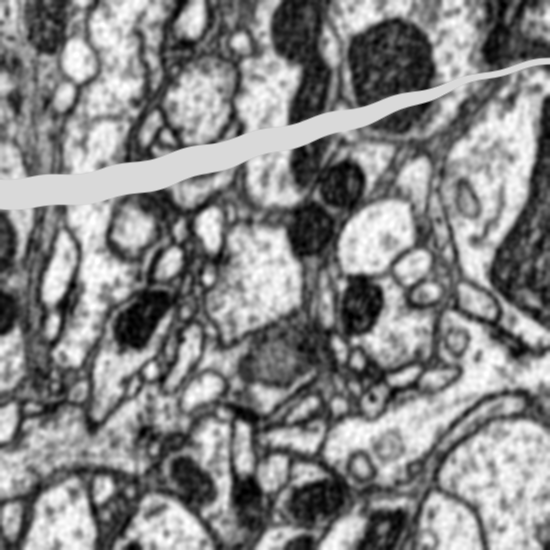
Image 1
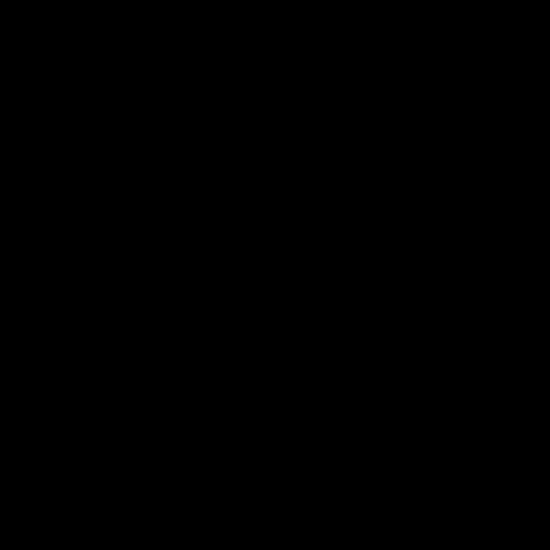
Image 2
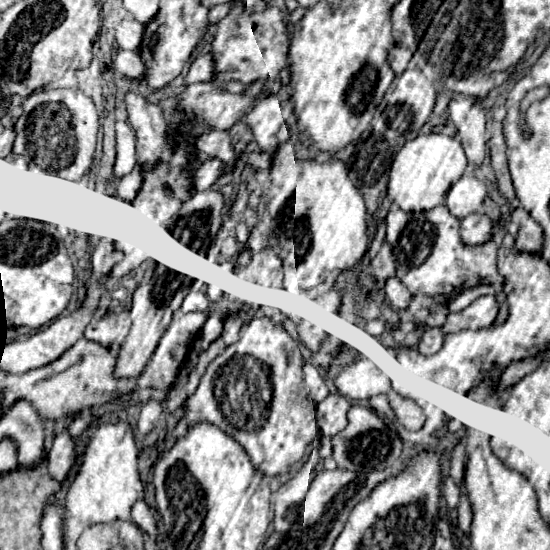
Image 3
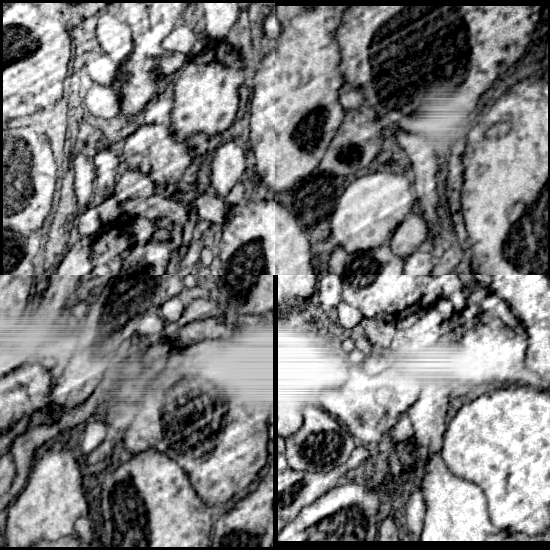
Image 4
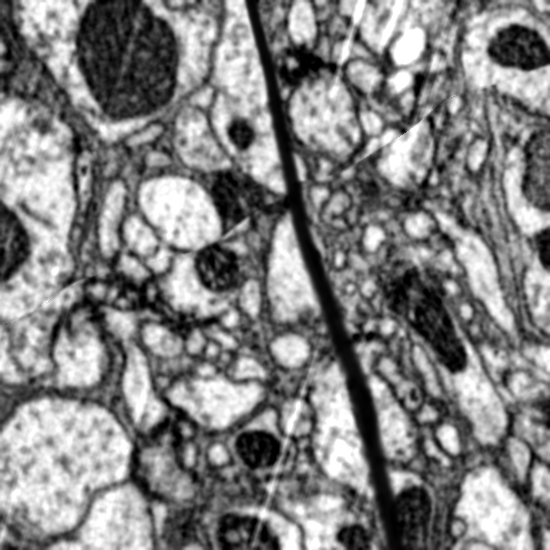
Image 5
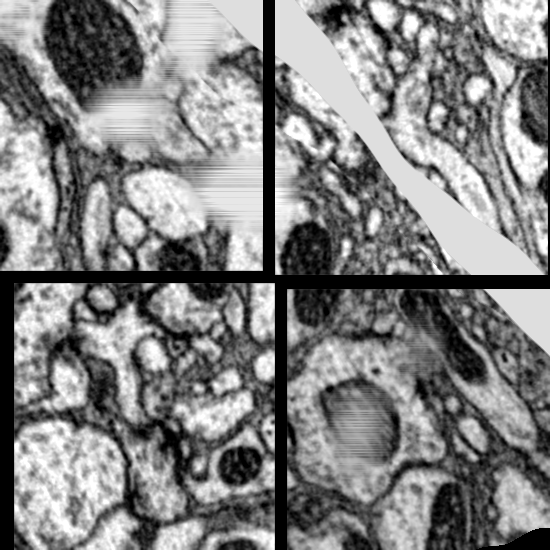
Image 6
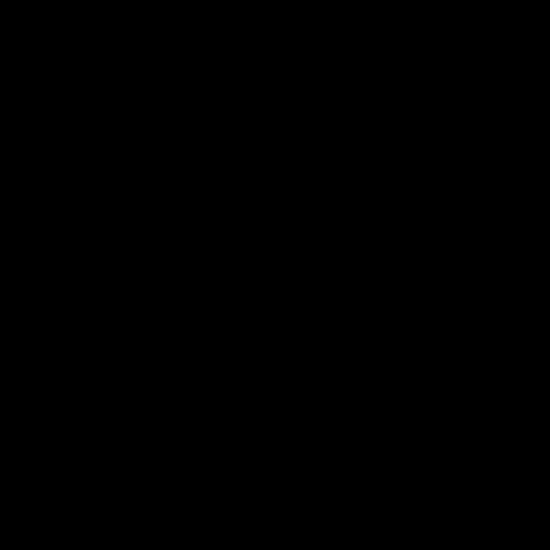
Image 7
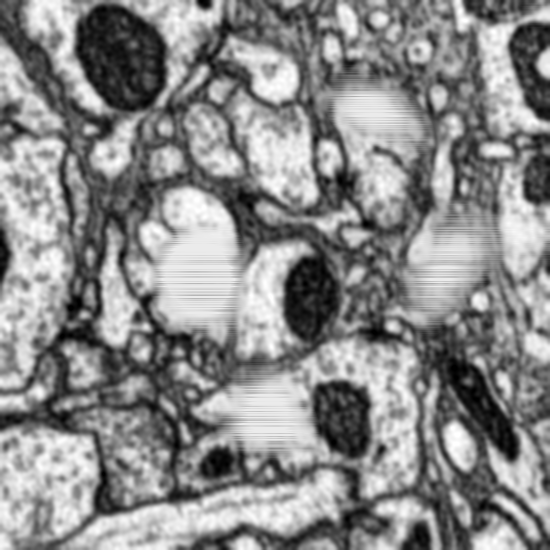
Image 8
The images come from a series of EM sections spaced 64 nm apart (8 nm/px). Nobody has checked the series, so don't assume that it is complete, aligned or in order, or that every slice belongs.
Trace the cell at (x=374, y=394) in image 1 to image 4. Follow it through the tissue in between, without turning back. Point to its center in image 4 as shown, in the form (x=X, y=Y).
(x=375, y=363)

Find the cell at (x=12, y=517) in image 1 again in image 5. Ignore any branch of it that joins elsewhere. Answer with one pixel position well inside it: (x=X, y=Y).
(x=542, y=488)

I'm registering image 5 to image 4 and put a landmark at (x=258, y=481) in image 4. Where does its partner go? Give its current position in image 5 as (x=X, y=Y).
(x=322, y=474)

